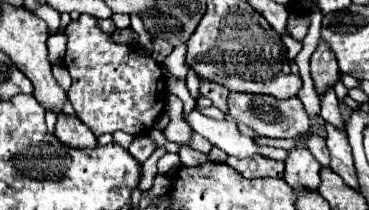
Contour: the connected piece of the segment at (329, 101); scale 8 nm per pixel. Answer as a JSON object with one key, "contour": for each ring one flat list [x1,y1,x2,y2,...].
{"contour":[[328,88,324,92,324,96,320,98,320,118,324,122,332,124,338,130,346,130,344,128,344,120,340,116,340,102,338,102,338,98,336,98,336,94,334,94,332,88]]}

